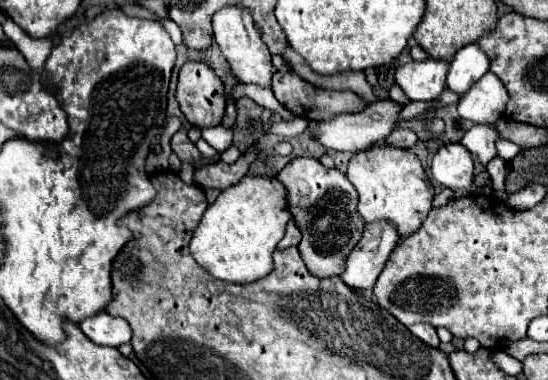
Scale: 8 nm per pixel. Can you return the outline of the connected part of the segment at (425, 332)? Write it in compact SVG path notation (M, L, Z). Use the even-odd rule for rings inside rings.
M415 323L415 325L409 325L409 331L419 337L423 343L427 343L429 347L439 347L439 337L437 337L437 331L435 327L429 327L429 323Z

